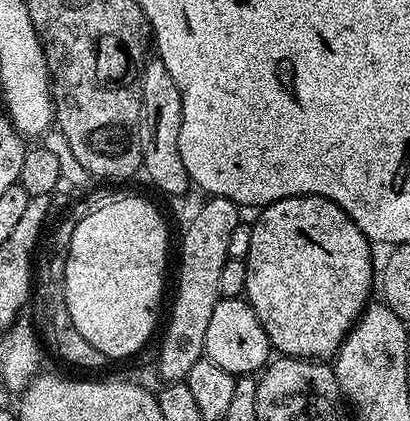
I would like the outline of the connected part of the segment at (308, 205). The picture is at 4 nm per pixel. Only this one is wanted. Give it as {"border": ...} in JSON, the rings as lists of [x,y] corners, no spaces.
{"border":[[[302,194],[295,198],[287,198],[286,200],[278,200],[272,202],[259,211],[260,214],[256,218],[256,222],[251,223],[252,235],[250,236],[250,248],[248,249],[248,271],[246,272],[246,288],[244,294],[246,300],[254,308],[254,312],[258,316],[258,320],[262,324],[262,328],[268,337],[268,343],[271,344],[273,351],[277,355],[287,356],[289,358],[311,358],[313,360],[328,360],[335,355],[344,343],[344,337],[352,331],[352,326],[358,321],[360,315],[364,312],[364,307],[368,305],[374,294],[374,270],[372,274],[372,250],[373,243],[369,242],[358,228],[358,224],[354,224],[354,220],[350,220],[350,216],[346,212],[342,212],[342,208],[338,208],[338,204],[334,204],[325,198],[319,198],[313,194]]]}

